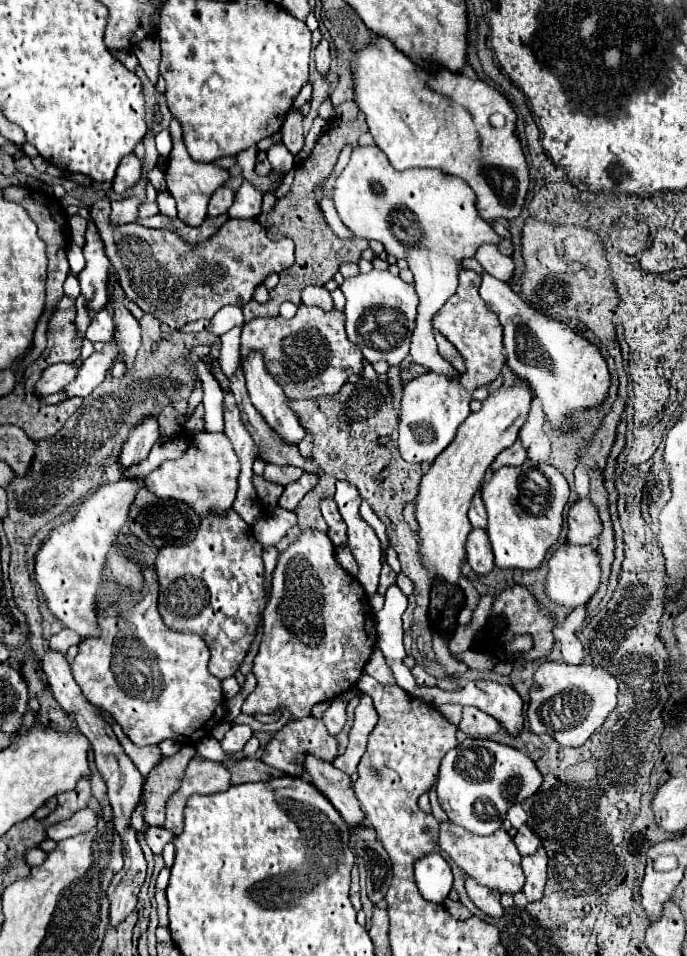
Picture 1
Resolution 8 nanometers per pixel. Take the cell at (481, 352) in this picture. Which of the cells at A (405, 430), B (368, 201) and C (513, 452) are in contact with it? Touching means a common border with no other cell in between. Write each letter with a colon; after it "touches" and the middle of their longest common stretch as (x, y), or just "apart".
A: touches (463, 386)
B: touches (446, 300)
C: apart

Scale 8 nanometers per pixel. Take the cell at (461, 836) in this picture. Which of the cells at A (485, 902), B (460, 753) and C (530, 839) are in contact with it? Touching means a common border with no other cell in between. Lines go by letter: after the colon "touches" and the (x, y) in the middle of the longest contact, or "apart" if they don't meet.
A: touches (484, 884)
B: touches (470, 831)
C: touches (516, 847)

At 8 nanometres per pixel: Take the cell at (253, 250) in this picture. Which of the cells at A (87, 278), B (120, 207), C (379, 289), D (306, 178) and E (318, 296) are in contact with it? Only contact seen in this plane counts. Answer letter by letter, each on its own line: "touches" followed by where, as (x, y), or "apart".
A: touches (103, 245)
B: touches (117, 225)
C: apart
D: touches (278, 239)
E: apart

